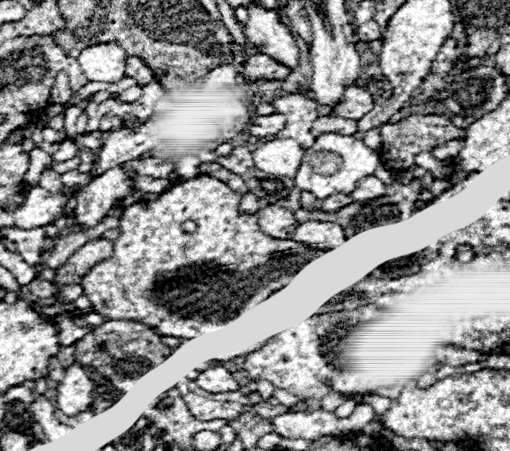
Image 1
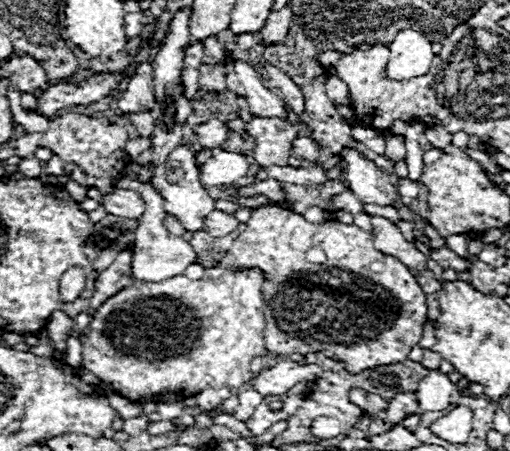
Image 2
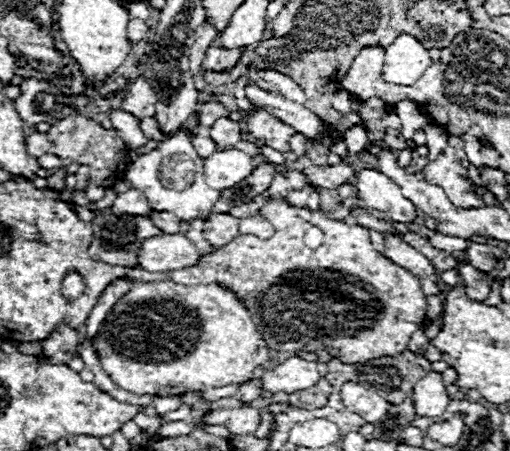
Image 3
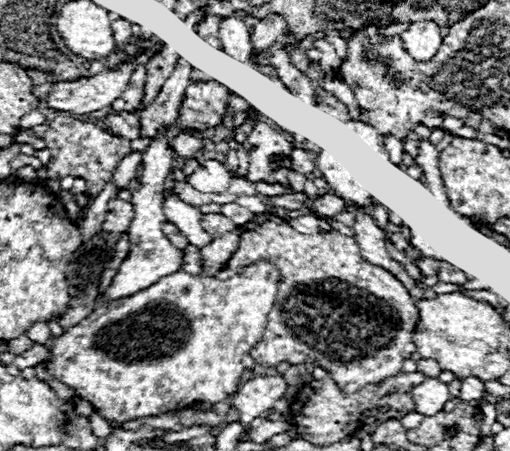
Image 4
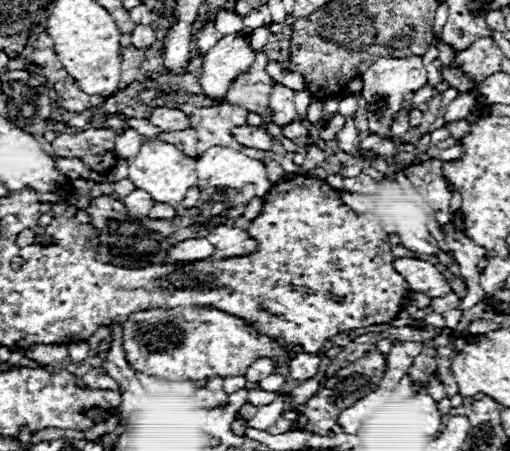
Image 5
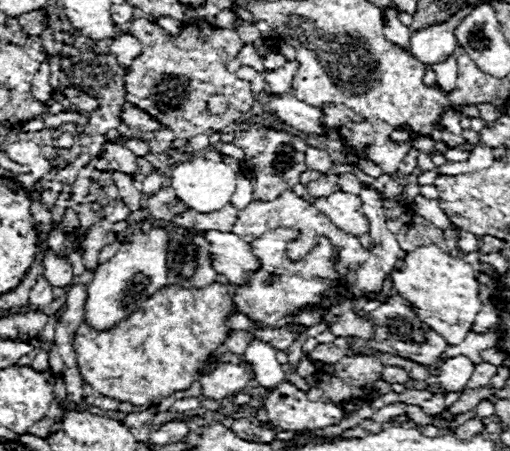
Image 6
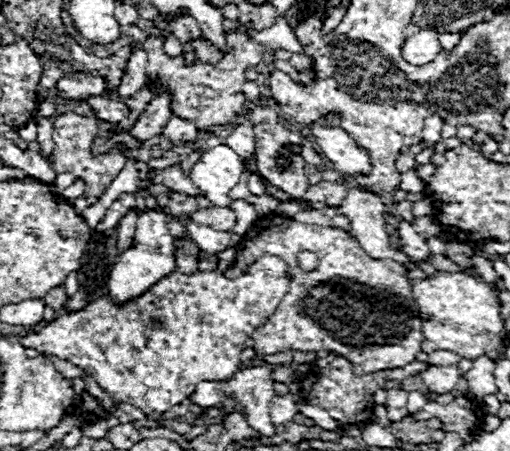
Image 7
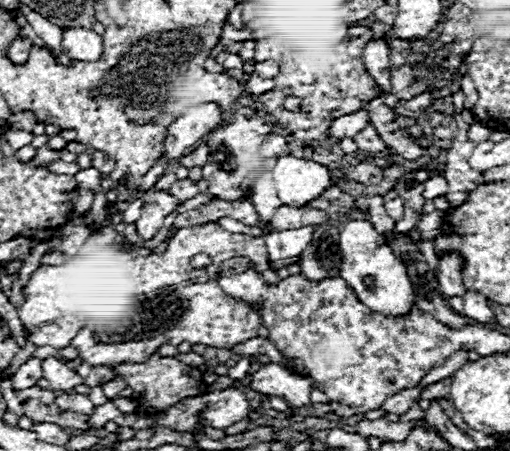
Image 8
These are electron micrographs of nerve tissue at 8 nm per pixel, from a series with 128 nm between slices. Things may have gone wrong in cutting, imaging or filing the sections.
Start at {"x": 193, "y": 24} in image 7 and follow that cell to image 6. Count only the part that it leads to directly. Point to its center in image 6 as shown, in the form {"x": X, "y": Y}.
{"x": 157, "y": 2}

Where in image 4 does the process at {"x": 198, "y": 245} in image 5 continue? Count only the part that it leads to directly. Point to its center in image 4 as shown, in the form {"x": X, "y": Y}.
{"x": 153, "y": 258}

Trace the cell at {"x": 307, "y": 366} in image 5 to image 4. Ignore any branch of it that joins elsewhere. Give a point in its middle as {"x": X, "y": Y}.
{"x": 260, "y": 394}

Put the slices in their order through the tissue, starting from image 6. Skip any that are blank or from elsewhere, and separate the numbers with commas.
6, 8, 7, 4, 2, 3, 1, 5

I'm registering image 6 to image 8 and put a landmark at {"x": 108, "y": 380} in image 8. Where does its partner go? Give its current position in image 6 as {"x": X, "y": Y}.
{"x": 401, "y": 380}

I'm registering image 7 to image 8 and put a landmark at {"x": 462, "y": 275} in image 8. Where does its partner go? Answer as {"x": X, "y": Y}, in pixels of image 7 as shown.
{"x": 47, "y": 275}

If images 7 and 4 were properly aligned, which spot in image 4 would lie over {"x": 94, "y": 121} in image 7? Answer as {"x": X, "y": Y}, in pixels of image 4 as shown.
{"x": 89, "y": 128}

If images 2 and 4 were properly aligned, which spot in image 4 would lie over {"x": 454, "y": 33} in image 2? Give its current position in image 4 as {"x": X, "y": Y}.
{"x": 461, "y": 24}

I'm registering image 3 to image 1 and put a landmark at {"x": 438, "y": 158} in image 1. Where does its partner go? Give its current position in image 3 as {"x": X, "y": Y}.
{"x": 63, "y": 169}

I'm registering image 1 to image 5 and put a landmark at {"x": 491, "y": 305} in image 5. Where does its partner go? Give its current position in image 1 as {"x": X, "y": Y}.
{"x": 11, "y": 294}

